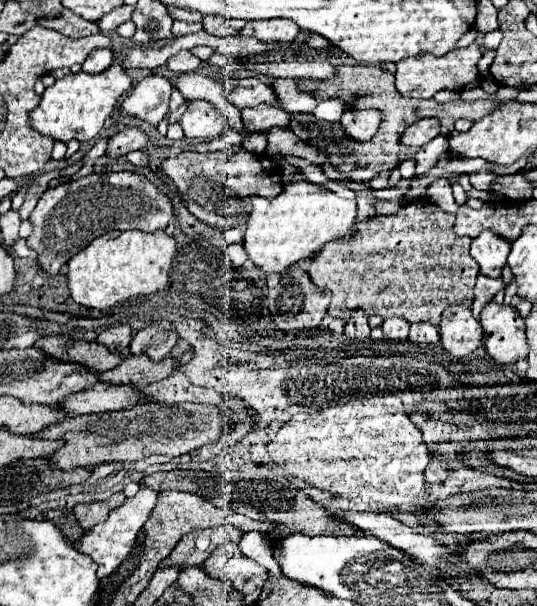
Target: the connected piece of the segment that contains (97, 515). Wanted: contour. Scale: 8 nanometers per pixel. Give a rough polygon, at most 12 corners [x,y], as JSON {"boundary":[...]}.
{"boundary":[[123,492],[73,508],[83,530],[105,522],[127,500]]}

